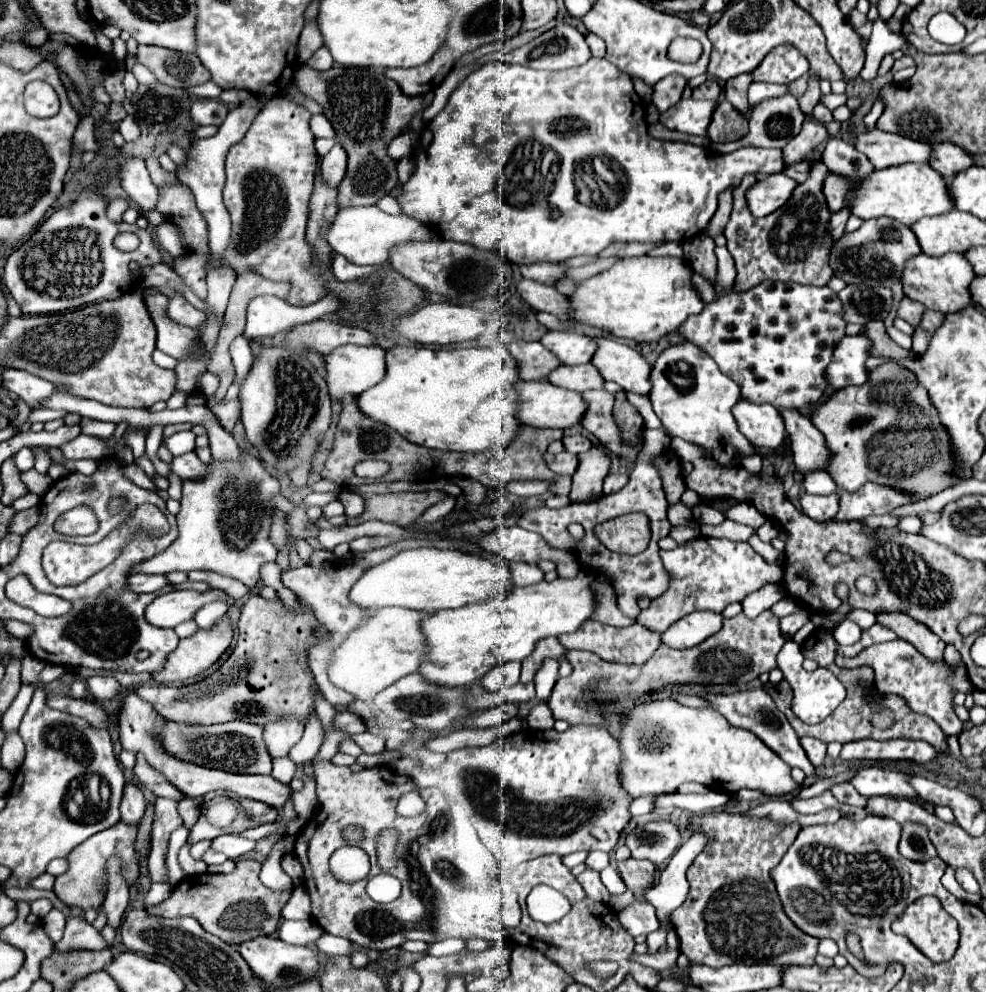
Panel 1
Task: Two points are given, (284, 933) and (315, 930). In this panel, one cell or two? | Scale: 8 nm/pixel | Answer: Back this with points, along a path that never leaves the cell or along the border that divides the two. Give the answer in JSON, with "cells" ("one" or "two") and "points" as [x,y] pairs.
{"cells":"one","points":[[300,935]]}

